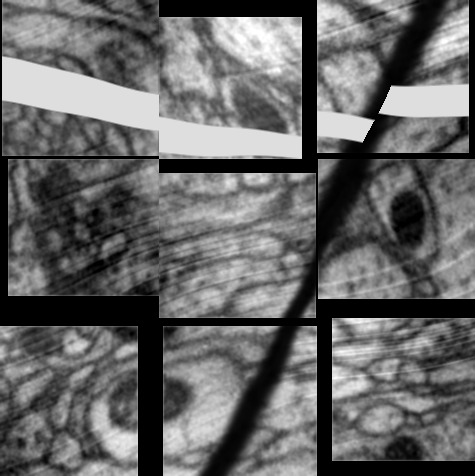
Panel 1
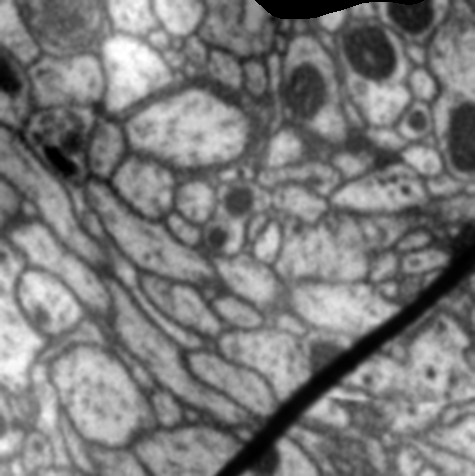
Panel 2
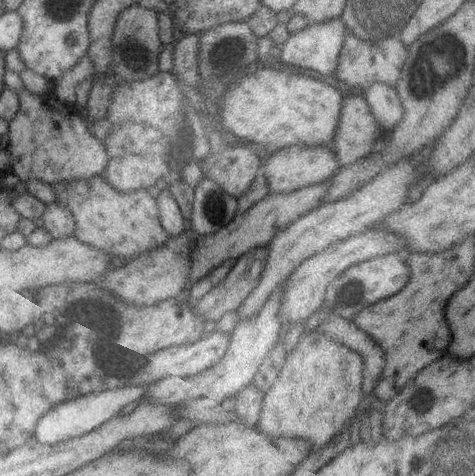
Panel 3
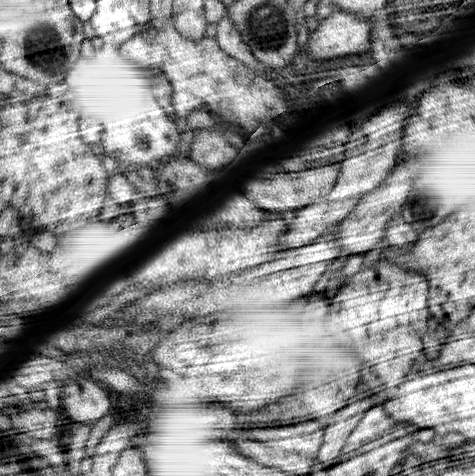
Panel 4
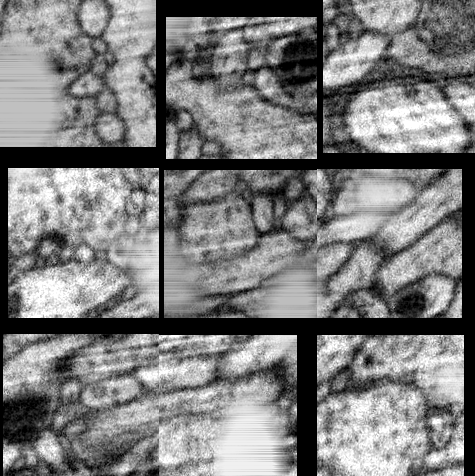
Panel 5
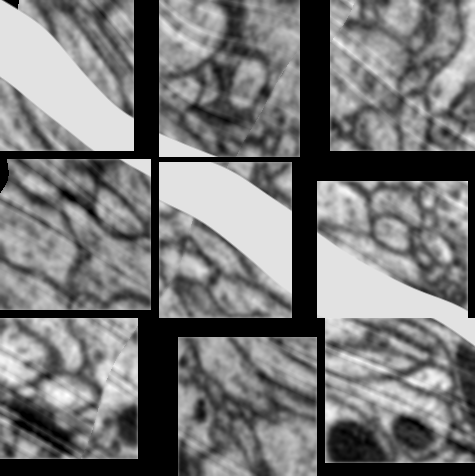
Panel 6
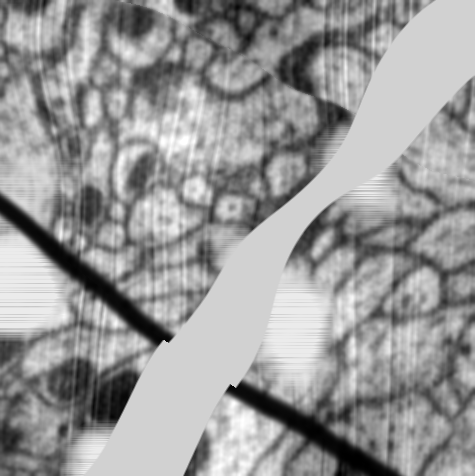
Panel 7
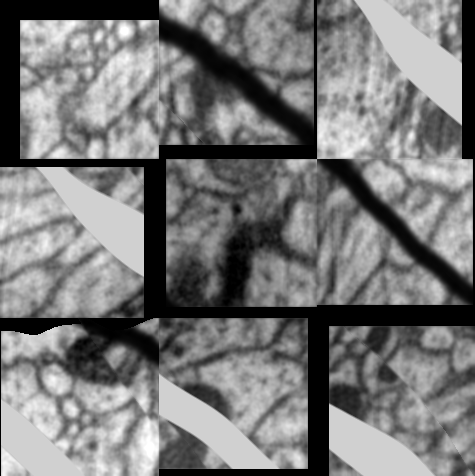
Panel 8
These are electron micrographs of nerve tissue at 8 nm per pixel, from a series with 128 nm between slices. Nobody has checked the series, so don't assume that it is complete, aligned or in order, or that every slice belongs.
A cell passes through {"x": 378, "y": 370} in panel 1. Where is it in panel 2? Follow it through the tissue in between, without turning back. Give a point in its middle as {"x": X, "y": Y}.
{"x": 47, "y": 414}

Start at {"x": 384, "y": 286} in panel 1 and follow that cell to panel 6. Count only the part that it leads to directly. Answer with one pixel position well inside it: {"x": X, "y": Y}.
{"x": 119, "y": 385}

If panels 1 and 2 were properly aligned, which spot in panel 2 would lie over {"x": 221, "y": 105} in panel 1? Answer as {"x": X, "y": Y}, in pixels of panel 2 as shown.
{"x": 268, "y": 206}

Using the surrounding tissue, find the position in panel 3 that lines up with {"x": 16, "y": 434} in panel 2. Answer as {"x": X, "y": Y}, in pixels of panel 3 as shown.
{"x": 397, "y": 415}

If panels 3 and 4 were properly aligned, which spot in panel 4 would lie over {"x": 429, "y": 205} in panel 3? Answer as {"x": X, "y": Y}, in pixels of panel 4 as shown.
{"x": 459, "y": 89}

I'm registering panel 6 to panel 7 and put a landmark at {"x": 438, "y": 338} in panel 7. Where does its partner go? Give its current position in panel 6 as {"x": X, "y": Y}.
{"x": 106, "y": 260}

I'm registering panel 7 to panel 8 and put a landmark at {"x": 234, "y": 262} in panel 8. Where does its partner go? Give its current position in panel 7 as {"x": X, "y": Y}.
{"x": 325, "y": 71}

